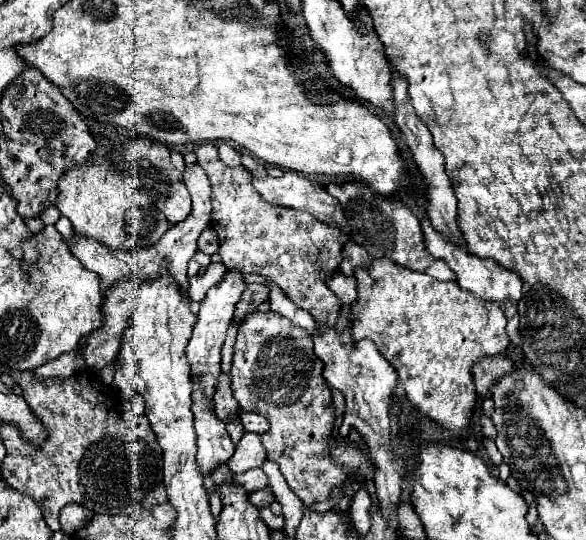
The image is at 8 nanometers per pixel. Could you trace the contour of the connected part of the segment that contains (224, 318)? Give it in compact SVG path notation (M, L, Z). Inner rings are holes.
M229 272L223 276L221 282L217 282L201 302L197 324L193 326L191 340L187 344L187 360L191 364L191 380L199 386L203 386L203 394L207 394L209 408L213 408L213 392L217 384L217 376L221 376L221 346L225 342L225 332L231 324L235 304L241 300L241 294L245 292L245 282L239 272Z

